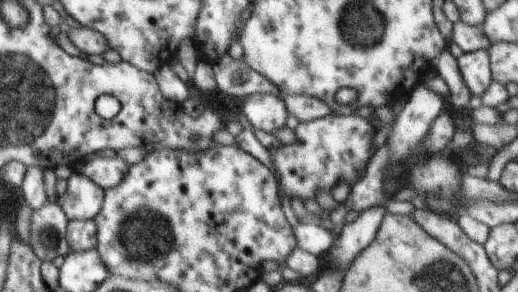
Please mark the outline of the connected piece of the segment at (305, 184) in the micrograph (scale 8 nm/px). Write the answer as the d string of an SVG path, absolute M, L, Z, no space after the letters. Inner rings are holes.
M331 112L312 121L300 122L294 130L293 144L269 148L281 194L287 194L290 199L297 196L304 201L315 199L320 191L331 192L339 182L346 182L351 188L363 176L362 170L376 151L373 137L377 131L369 119L350 113L336 115Z

